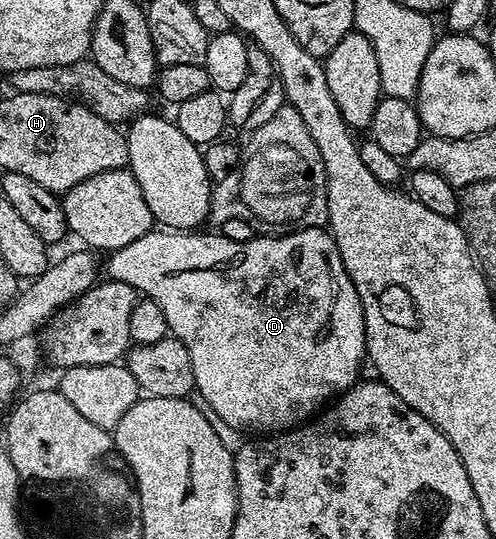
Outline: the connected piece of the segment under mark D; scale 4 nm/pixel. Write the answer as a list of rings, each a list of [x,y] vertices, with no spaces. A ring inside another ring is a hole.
[[[300,228],[297,232],[270,234],[274,236],[256,234],[248,242],[232,242],[232,238],[224,238],[215,233],[213,236],[210,232],[202,231],[206,230],[152,230],[144,234],[144,238],[136,238],[136,242],[128,242],[128,246],[109,253],[105,257],[106,262],[104,260],[105,275],[111,280],[119,280],[132,286],[135,292],[154,300],[160,310],[164,310],[164,318],[168,318],[170,327],[169,335],[179,340],[184,350],[188,350],[188,358],[192,358],[192,374],[197,395],[202,395],[201,403],[219,421],[222,419],[230,428],[250,432],[246,434],[277,434],[311,419],[327,401],[341,396],[356,383],[362,360],[364,364],[367,359],[364,310],[360,306],[356,286],[352,286],[352,278],[348,278],[344,270],[344,262],[336,250],[336,242],[329,231],[322,228]]]

